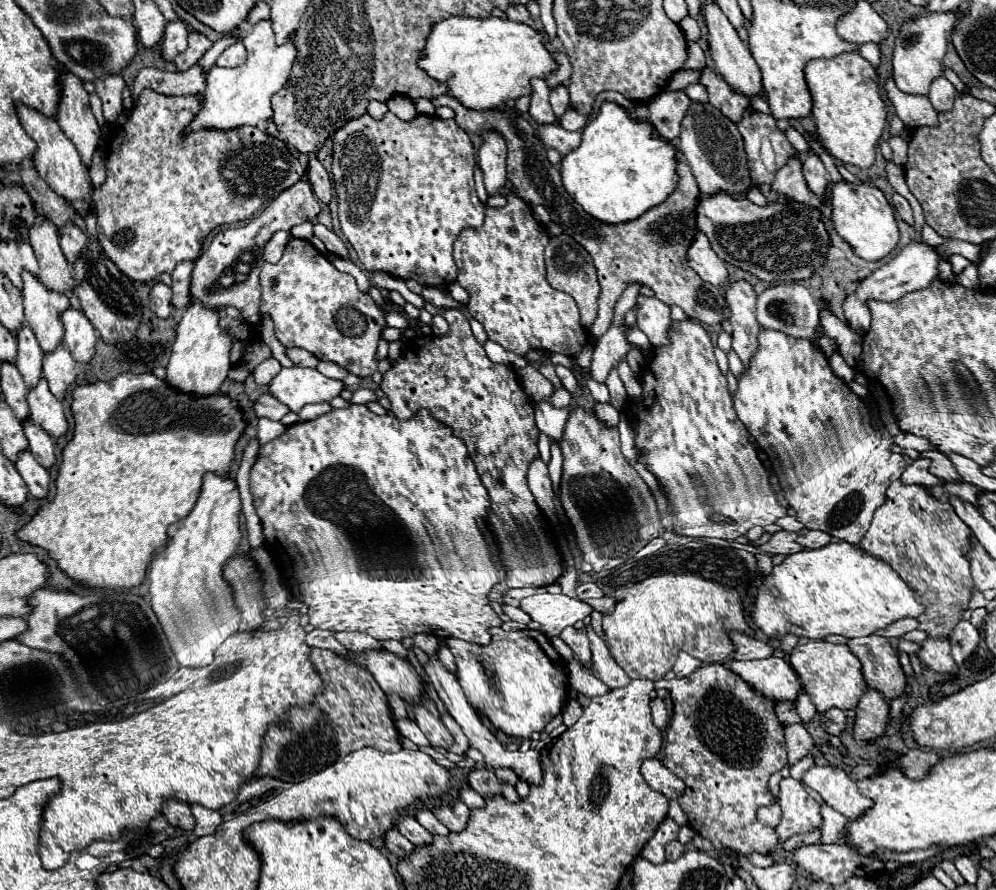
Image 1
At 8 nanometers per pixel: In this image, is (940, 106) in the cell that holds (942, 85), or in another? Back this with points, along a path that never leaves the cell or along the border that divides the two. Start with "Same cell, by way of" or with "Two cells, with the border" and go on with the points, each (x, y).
Same cell, by way of (943, 96)

